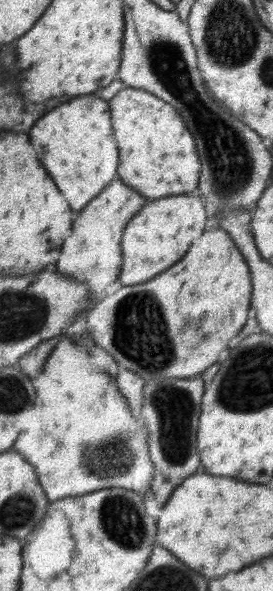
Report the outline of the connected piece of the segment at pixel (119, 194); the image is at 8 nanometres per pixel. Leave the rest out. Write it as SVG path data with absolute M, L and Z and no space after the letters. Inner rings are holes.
M115 180L107 190L99 193L93 201L81 212L75 224L75 234L63 246L63 258L59 260L59 270L71 274L91 287L93 302L83 312L83 317L95 306L95 300L103 294L111 282L119 282L119 272L122 272L122 234L127 221L146 204L143 195L139 196L135 190L127 188L123 182Z

